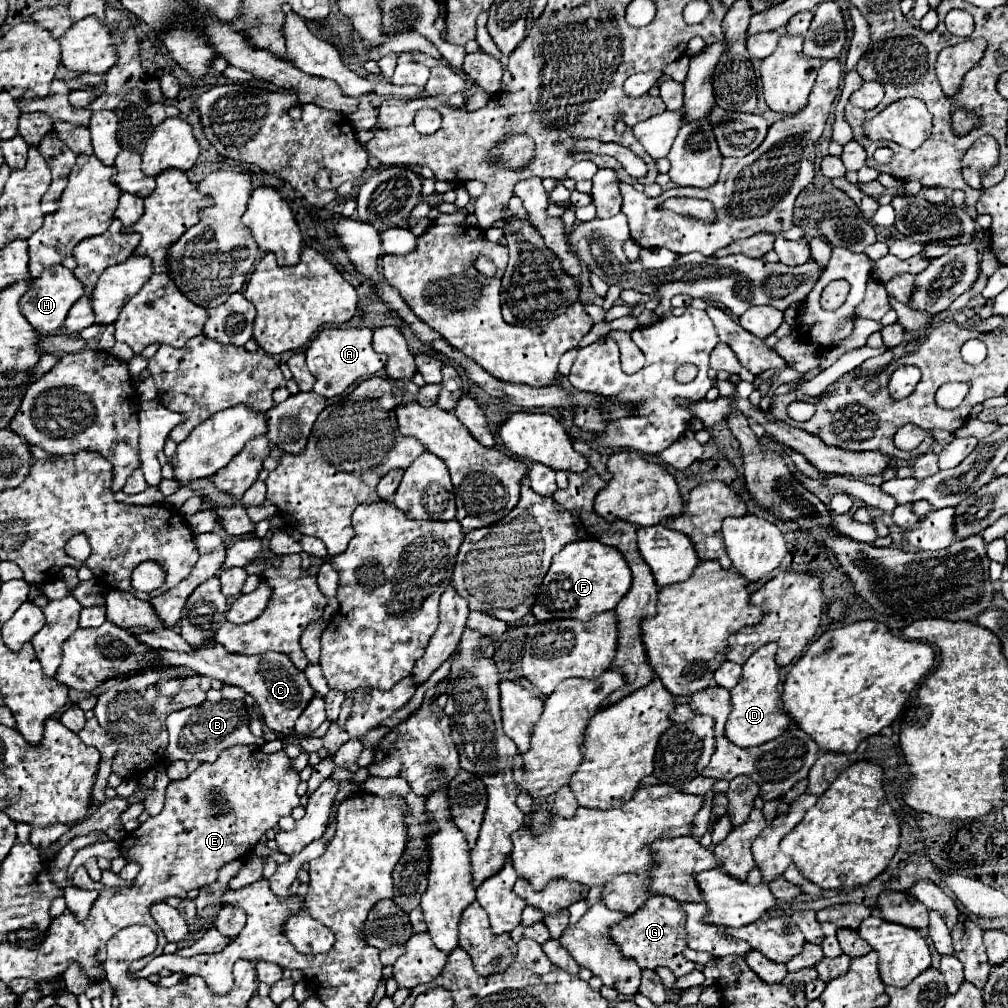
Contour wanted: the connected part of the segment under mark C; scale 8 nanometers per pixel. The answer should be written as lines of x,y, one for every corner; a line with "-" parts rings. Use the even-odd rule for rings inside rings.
217,643
211,649
195,649
189,655
175,653
175,651
161,651
161,659
169,665
185,665
185,667
197,671
199,675
207,675
207,677
219,679
227,685
237,685
237,687
245,689
245,693
249,693
257,701
265,725
279,735
293,733
293,725
295,725
297,717
301,715
301,711
309,703
311,695
315,693
311,689
309,681
305,679
303,671
299,671
289,661
287,655
273,653
273,651
269,651
265,655
247,657
247,655
233,655

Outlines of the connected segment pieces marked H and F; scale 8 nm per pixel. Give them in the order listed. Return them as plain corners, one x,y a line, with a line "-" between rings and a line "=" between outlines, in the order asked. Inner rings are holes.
53,265
53,267
45,269
41,273
41,277
31,281
29,291
19,299
19,309
25,315
25,319
33,327
37,327
39,333
53,333
53,331
57,331
63,325
69,307
81,295
83,295
83,283
73,275
73,271
63,267
63,265
=
581,539
567,543
561,553
553,557
553,563
541,583
539,597
533,605
537,621
549,619
579,619
589,621
595,615
613,609
631,587
631,571
621,553
615,547
603,545
597,539

